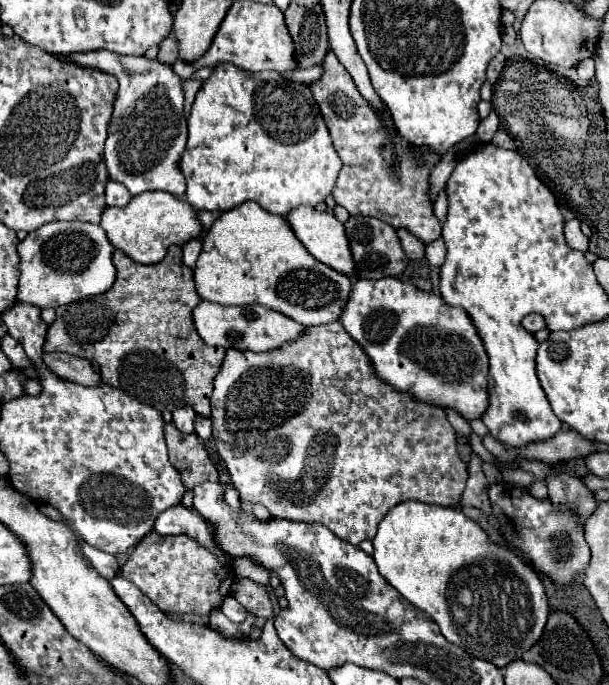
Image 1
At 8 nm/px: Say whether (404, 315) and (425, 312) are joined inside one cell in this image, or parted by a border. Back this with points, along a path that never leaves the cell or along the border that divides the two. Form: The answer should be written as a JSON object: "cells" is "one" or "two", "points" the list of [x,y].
{"cells":"one","points":[[415,316]]}

